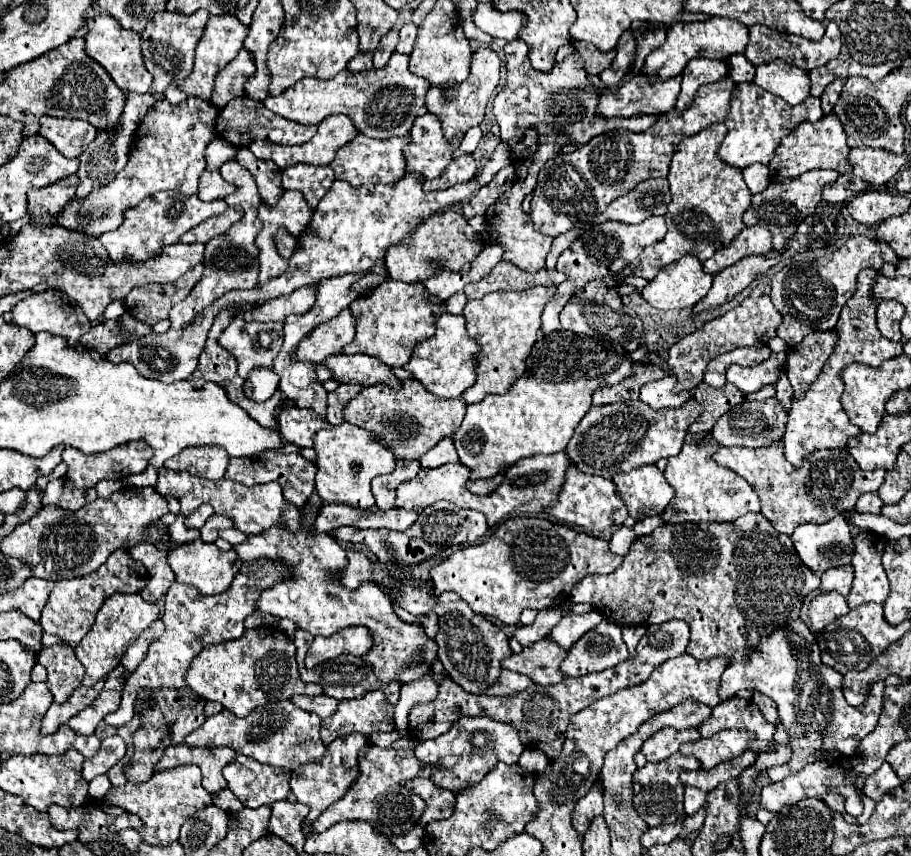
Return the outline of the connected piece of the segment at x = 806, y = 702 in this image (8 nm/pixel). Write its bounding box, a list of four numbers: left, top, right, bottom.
[718,619,884,781]

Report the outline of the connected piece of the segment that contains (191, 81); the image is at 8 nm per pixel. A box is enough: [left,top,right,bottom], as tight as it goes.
[164,13,248,103]

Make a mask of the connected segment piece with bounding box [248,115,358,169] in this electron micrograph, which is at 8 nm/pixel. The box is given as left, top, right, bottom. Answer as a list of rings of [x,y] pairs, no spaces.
[[[332,115],[328,119],[324,119],[320,125],[318,125],[318,133],[304,145],[294,145],[294,147],[288,147],[288,145],[276,145],[272,141],[266,141],[266,139],[254,139],[248,143],[248,149],[260,157],[260,159],[270,159],[274,161],[280,169],[286,169],[290,165],[296,165],[296,163],[308,163],[308,165],[328,165],[330,159],[334,159],[338,147],[342,147],[344,143],[350,143],[350,139],[354,139],[358,135],[358,131],[352,127],[354,123],[346,117],[346,115]]]

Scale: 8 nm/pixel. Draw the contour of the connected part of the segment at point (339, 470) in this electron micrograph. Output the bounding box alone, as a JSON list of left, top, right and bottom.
[314,423,396,509]

